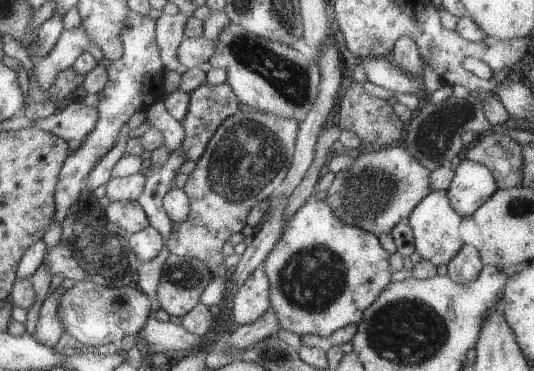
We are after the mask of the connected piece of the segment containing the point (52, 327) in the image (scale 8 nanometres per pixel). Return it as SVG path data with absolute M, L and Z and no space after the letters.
M60 285L48 291L39 309L34 338L47 347L53 347L64 334L64 328L60 326L60 318L58 318L58 302L62 294L64 289Z

